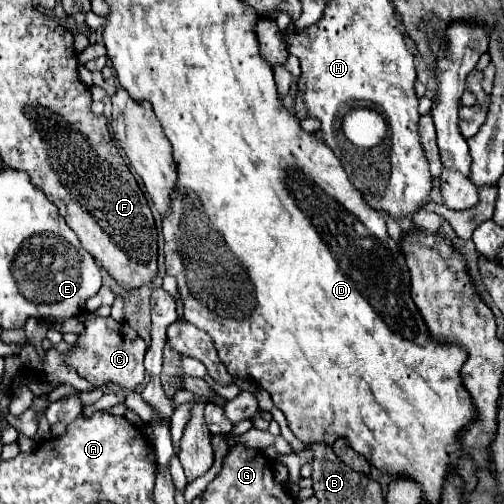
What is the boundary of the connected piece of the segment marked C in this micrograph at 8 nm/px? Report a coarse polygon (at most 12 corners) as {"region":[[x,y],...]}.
{"region":[[94,317],[64,361],[94,387],[128,391],[146,375],[144,339]]}

